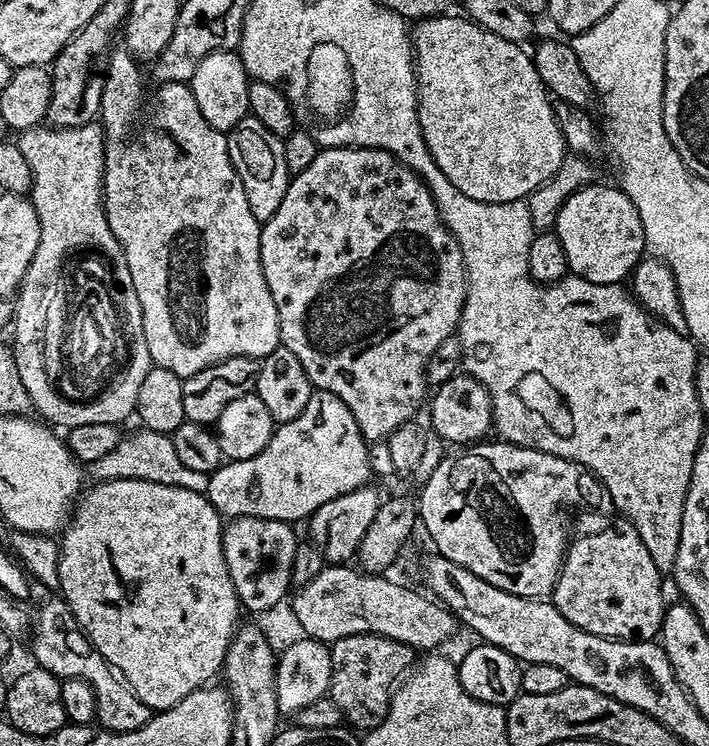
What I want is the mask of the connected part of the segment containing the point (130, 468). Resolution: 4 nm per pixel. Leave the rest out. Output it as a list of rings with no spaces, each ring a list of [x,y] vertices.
[[[138,429],[133,436],[121,437],[121,440],[103,458],[98,458],[86,466],[87,477],[95,483],[114,480],[138,480],[162,482],[163,485],[178,485],[195,493],[206,494],[209,488],[209,474],[200,474],[187,469],[175,453],[174,444],[167,433]]]

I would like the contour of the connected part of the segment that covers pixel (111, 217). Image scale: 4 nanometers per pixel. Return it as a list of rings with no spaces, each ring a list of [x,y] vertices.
[[[124,46],[117,47],[107,57],[106,67],[102,72],[104,89],[98,120],[104,130],[104,187],[102,189],[104,213],[110,222],[110,230],[114,230],[114,238],[118,238],[118,246],[122,246],[122,254],[126,254],[126,266],[130,266],[130,278],[134,278],[134,290],[138,290],[138,302],[142,306],[142,330],[146,334],[146,346],[150,346],[152,363],[157,368],[165,368],[182,378],[187,378],[226,358],[245,356],[251,360],[261,361],[275,348],[281,347],[280,323],[278,310],[274,306],[270,286],[266,286],[266,274],[262,270],[260,261],[262,224],[254,218],[254,214],[250,214],[250,202],[246,198],[242,178],[238,178],[230,162],[227,135],[214,130],[214,126],[210,126],[210,122],[202,118],[202,110],[198,110],[198,102],[194,102],[194,94],[188,84],[161,83],[160,101],[157,102],[156,113],[152,116],[152,125],[141,136],[136,136],[136,115],[140,112],[140,95],[144,92],[144,80],[140,77],[139,67],[141,68],[141,65],[136,57]]]

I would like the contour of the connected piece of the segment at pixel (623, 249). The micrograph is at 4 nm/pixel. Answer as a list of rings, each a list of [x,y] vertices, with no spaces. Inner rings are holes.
[[[593,182],[579,188],[573,196],[566,198],[562,210],[558,210],[554,231],[562,242],[562,250],[566,250],[569,273],[586,278],[586,282],[620,284],[627,281],[646,252],[642,218],[638,218],[634,202],[630,202],[630,198],[619,186],[612,185],[611,188],[608,184]]]

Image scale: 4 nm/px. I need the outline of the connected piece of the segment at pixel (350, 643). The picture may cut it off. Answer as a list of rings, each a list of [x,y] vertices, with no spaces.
[[[354,634],[335,641],[331,649],[332,673],[328,695],[338,706],[341,717],[353,729],[377,728],[386,718],[388,705],[392,703],[394,685],[397,683],[396,676],[403,677],[413,667],[413,648],[385,636]]]

